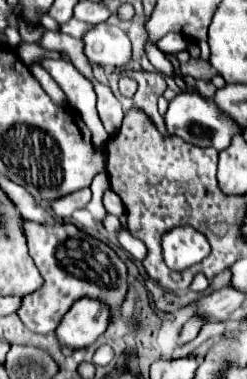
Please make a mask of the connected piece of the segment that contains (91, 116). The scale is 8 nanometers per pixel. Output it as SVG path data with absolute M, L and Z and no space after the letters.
M43 58L39 64L53 76L53 80L63 88L67 94L69 106L81 114L81 120L85 120L85 126L91 130L93 144L97 148L105 148L105 142L109 138L107 130L103 128L99 114L95 110L95 92L91 80L87 80L69 60L53 60Z

